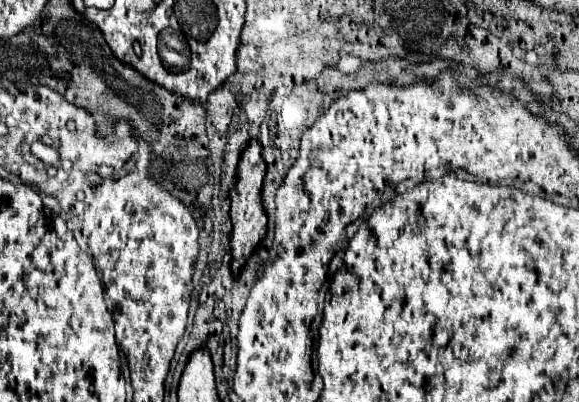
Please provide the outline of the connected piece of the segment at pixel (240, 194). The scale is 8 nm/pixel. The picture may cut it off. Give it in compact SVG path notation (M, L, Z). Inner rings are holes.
M250 141L248 149L242 153L240 163L238 163L238 183L236 187L230 191L230 221L232 221L232 267L240 269L248 257L252 255L252 251L258 247L258 243L264 239L266 235L266 213L262 207L262 197L260 197L260 187L262 187L262 177L266 173L266 163L262 159L262 149L256 141Z

